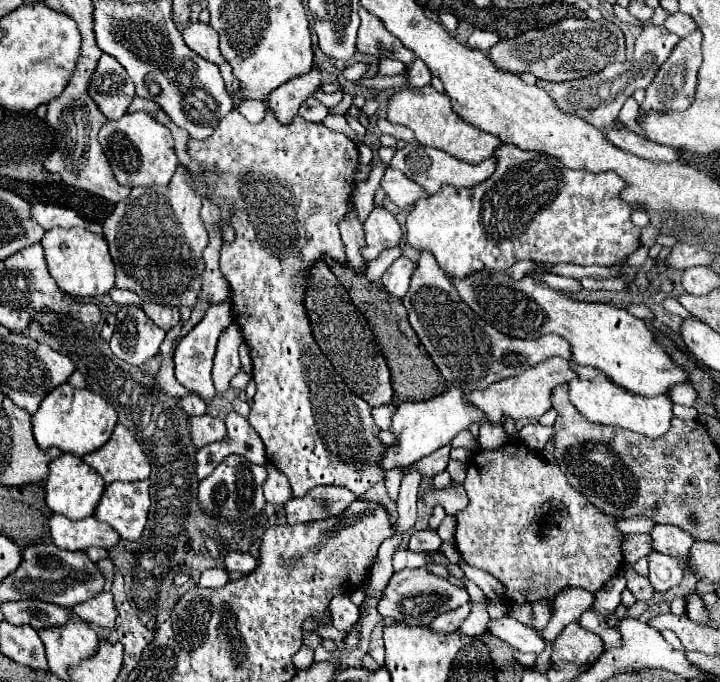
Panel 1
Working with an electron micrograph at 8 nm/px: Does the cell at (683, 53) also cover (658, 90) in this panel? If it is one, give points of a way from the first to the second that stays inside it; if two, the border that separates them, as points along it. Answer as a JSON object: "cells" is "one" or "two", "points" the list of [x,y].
{"cells":"one","points":[[672,71]]}

